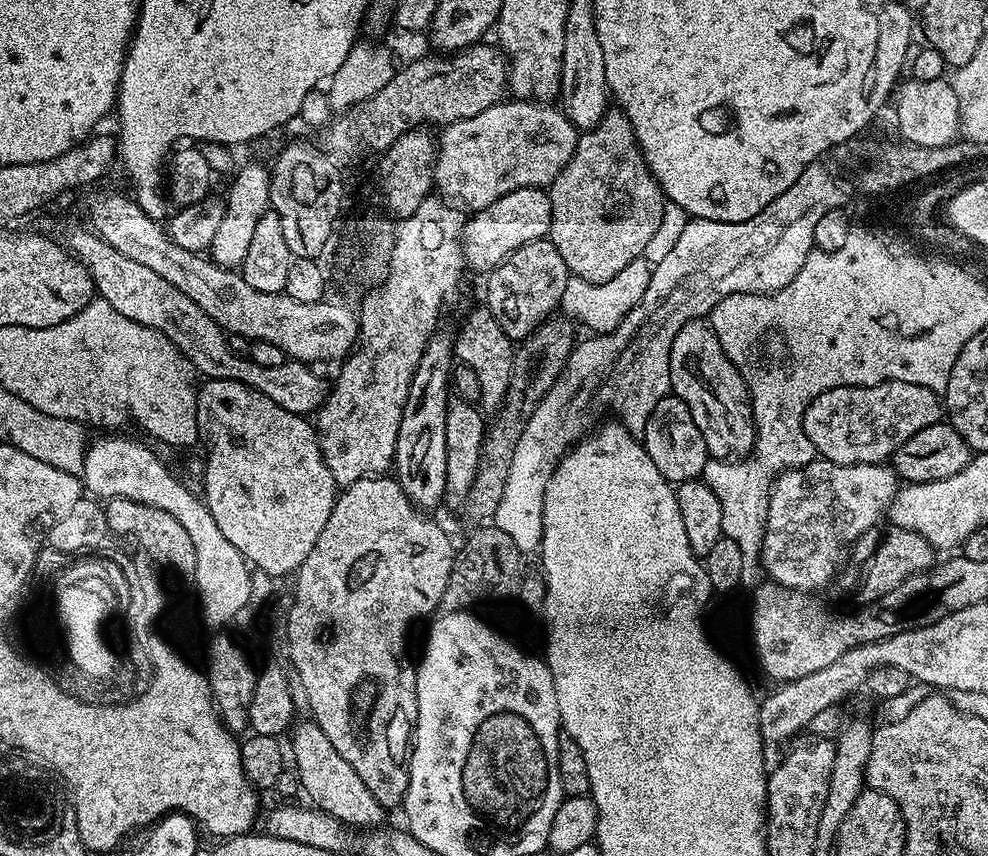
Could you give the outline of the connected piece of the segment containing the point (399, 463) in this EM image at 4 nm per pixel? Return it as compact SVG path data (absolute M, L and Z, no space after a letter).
M438 330L430 338L406 398L402 422L398 426L394 472L402 490L421 510L441 507L446 490L446 418L450 399L450 377L454 371L453 333Z

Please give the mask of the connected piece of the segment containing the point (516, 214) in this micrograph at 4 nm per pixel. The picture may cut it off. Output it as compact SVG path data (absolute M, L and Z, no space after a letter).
M519 188L494 202L488 208L479 209L475 214L467 217L464 225L464 258L469 269L481 274L487 274L497 268L510 254L514 254L522 246L535 240L543 240L550 230L552 211L550 198L544 188Z

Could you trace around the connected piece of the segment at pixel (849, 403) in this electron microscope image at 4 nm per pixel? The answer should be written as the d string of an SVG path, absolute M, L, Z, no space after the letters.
M901 380L865 388L842 386L826 390L804 412L806 438L823 459L835 464L879 464L896 448L942 416L942 400L929 388Z

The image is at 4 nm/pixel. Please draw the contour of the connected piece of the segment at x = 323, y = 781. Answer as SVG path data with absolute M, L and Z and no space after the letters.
M315 722L308 724L297 723L291 729L292 752L290 748L290 760L296 763L296 772L300 775L300 784L304 787L304 792L309 796L311 803L317 808L326 810L326 814L334 814L342 823L351 826L353 829L364 828L363 830L372 830L380 824L386 816L386 810L366 790L366 782L354 774L354 766L334 750L330 738L322 734L322 730Z

